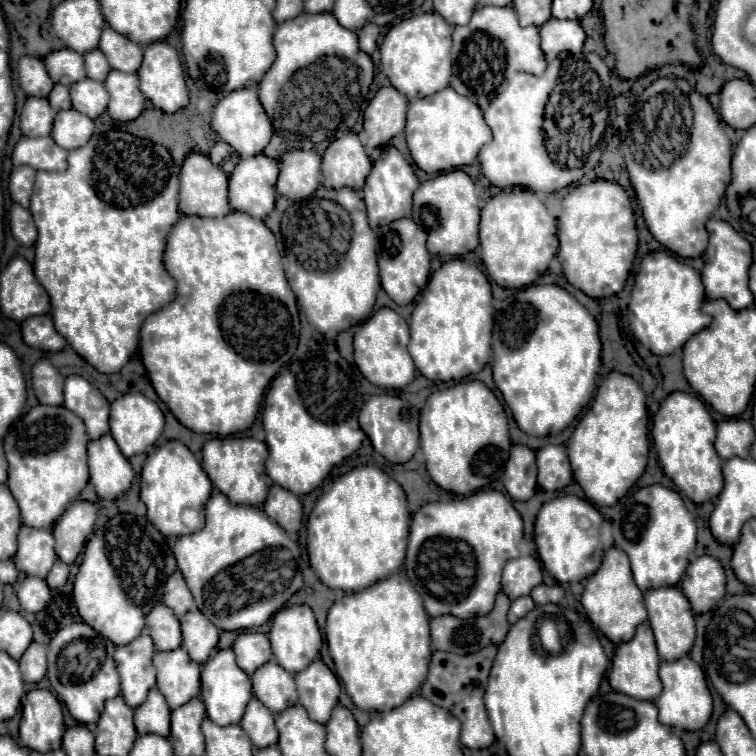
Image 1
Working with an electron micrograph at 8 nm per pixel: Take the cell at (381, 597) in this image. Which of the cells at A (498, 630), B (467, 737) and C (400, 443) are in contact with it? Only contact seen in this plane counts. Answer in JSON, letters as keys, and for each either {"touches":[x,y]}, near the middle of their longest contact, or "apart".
{"A":{"touches":[430,634]},"B":{"touches":[427,671]},"C":"apart"}

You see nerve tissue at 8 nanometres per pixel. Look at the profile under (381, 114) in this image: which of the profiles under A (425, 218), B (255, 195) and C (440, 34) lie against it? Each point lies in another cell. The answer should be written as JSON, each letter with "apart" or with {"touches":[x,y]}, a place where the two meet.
{"A":"apart","B":"apart","C":{"touches":[399,91]}}

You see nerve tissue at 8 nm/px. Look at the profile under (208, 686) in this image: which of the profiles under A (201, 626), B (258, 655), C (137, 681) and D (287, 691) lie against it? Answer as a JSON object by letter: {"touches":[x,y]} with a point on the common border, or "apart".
{"A":{"touches":[209,657]},"B":{"touches":[237,663]},"C":"apart","D":{"touches":[251,686]}}

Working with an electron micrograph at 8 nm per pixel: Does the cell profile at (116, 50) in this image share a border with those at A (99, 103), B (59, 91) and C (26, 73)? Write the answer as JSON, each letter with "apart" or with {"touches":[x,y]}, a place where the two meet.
{"A":"apart","B":"apart","C":"apart"}

